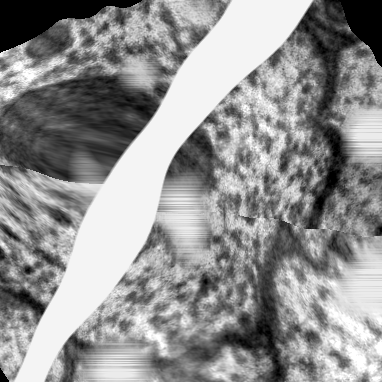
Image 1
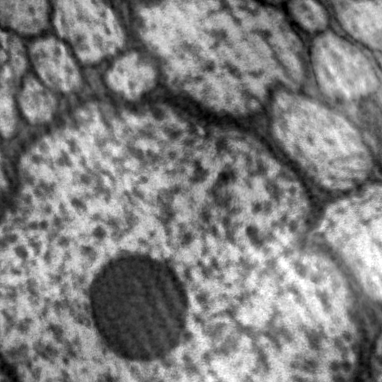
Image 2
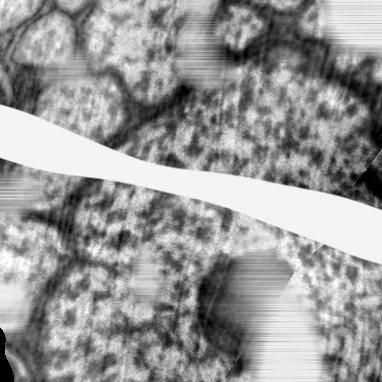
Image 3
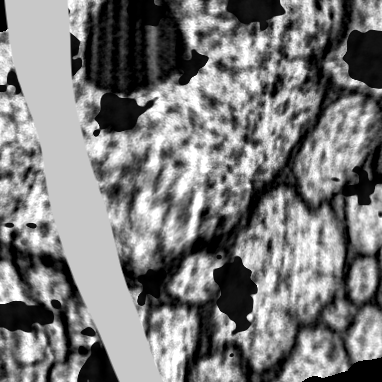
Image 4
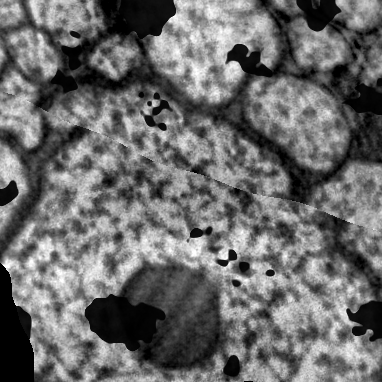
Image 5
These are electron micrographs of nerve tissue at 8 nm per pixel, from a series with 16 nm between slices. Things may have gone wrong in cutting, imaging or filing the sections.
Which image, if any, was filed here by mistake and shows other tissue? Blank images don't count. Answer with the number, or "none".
none

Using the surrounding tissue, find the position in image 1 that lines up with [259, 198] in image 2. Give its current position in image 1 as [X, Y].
[294, 184]

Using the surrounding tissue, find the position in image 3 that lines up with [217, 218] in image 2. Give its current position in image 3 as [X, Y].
[162, 217]

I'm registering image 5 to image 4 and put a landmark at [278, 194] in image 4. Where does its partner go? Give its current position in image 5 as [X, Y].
[214, 97]

